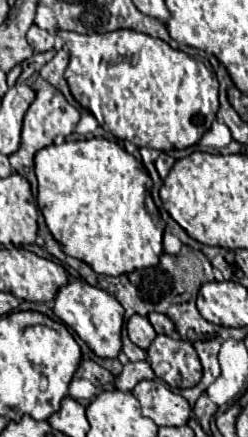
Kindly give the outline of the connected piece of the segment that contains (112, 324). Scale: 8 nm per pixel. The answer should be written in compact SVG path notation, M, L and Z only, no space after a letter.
M83 280L69 282L63 286L55 296L53 306L55 316L69 328L75 330L75 334L99 356L99 358L117 358L121 352L121 328L123 328L123 306L107 292L89 286Z

